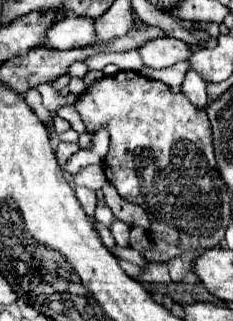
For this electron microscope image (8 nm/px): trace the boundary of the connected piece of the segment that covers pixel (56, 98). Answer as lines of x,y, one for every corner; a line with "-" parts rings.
44,83
38,87
40,95
42,95
42,105
50,111
50,113
56,113
60,107
64,105
72,105
76,103
76,99
80,97
78,93
68,93
68,95
62,95
60,91
56,91
50,83

